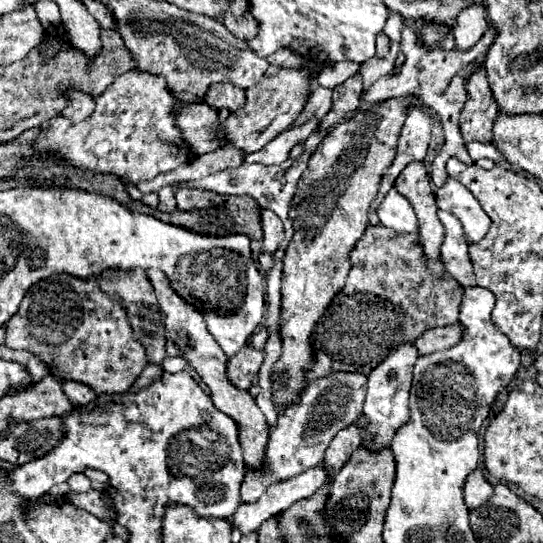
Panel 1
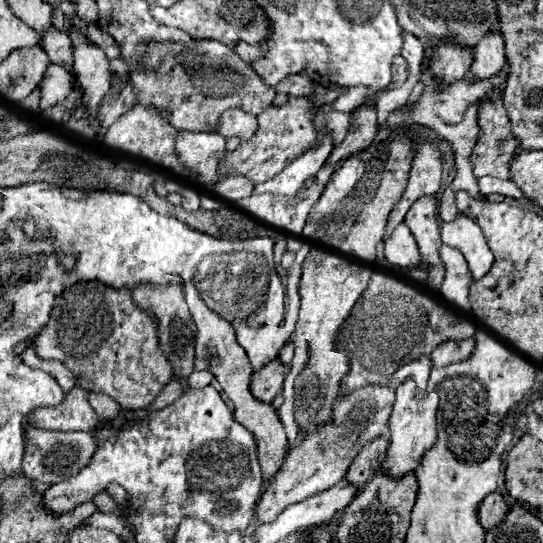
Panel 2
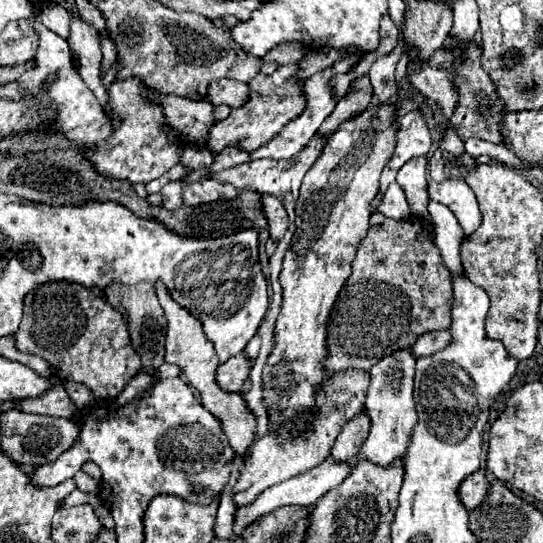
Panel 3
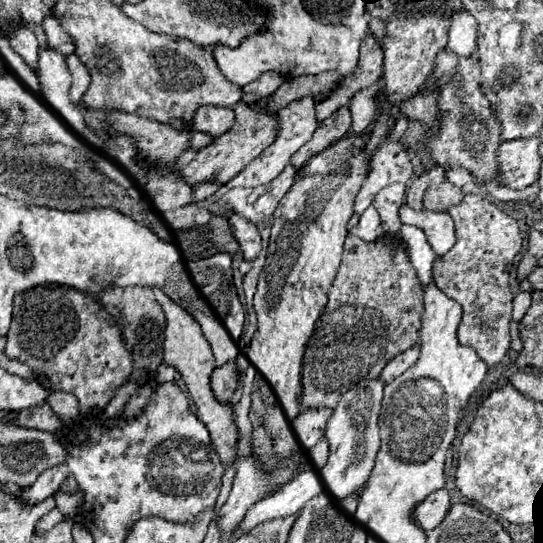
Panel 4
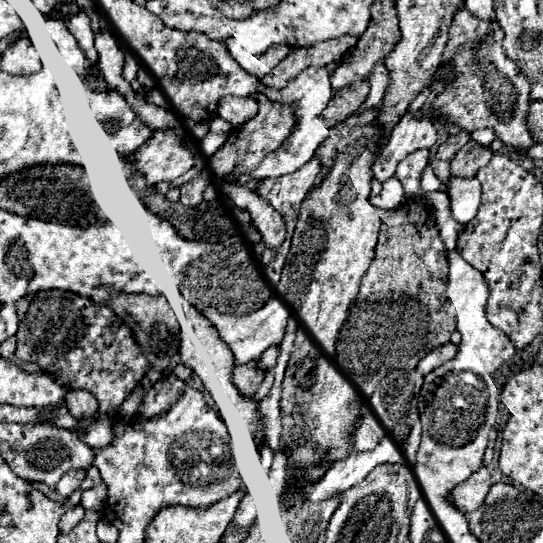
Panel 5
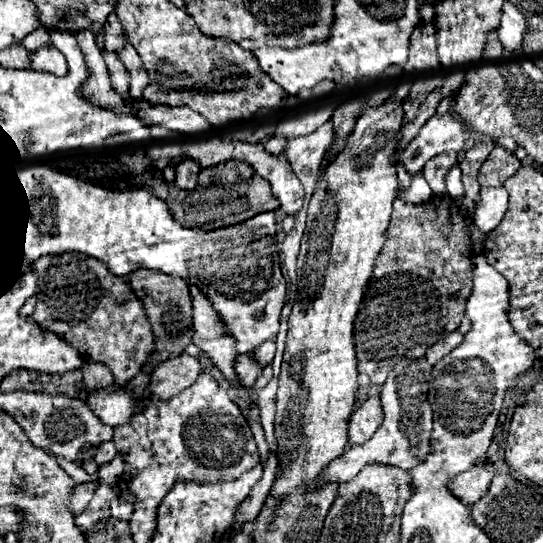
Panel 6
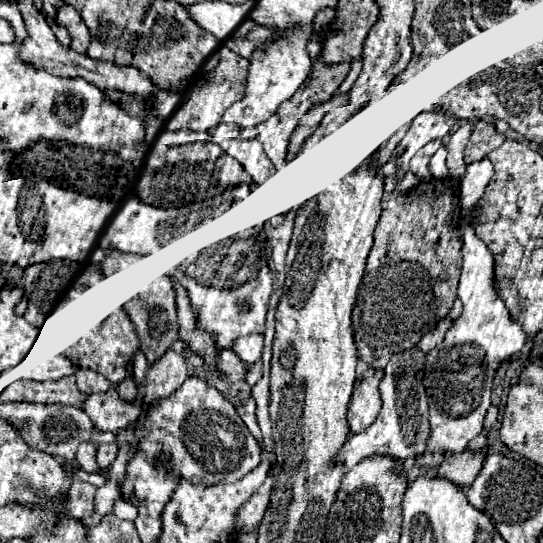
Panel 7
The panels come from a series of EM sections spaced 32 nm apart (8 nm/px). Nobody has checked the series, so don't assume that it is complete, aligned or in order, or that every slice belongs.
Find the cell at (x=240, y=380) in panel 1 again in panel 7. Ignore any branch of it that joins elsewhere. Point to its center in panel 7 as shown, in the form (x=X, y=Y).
(x=231, y=367)

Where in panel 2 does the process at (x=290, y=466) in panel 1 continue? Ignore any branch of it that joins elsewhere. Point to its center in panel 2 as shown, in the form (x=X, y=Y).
(x=322, y=461)

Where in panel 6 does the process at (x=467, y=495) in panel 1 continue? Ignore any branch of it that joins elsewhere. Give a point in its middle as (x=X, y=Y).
(x=469, y=486)

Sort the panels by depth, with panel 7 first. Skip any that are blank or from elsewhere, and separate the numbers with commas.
7, 6, 5, 4, 3, 2, 1

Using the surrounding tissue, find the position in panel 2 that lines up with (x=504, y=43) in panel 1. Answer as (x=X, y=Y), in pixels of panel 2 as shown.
(x=521, y=79)

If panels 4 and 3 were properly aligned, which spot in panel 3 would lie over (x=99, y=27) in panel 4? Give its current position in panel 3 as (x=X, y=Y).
(x=122, y=5)

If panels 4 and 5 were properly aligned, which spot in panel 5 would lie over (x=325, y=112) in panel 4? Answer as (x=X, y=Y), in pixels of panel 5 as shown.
(x=338, y=80)

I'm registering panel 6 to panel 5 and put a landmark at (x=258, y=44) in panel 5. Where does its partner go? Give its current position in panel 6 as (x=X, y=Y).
(x=306, y=77)

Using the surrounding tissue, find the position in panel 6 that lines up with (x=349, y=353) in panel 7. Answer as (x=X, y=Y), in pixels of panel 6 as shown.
(x=352, y=363)

